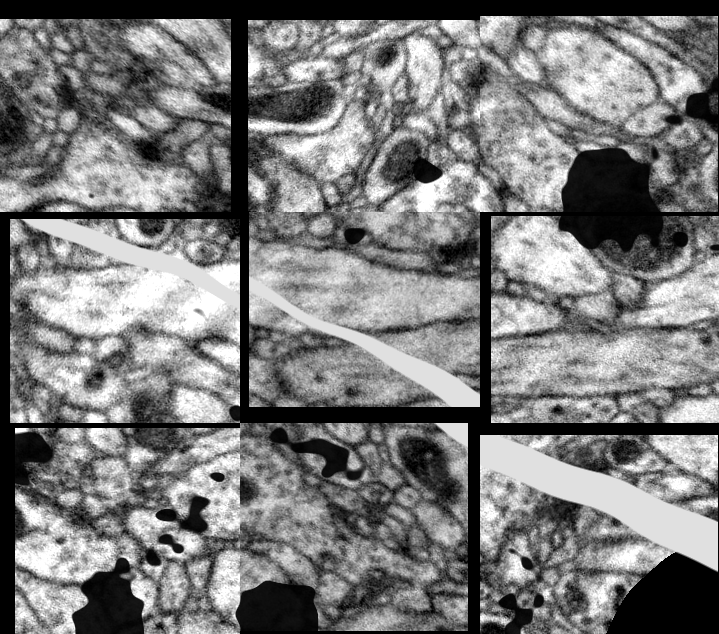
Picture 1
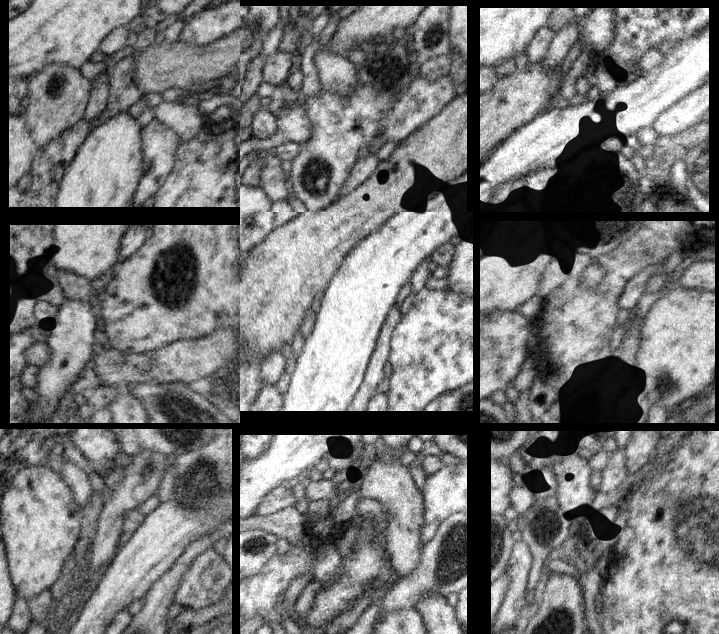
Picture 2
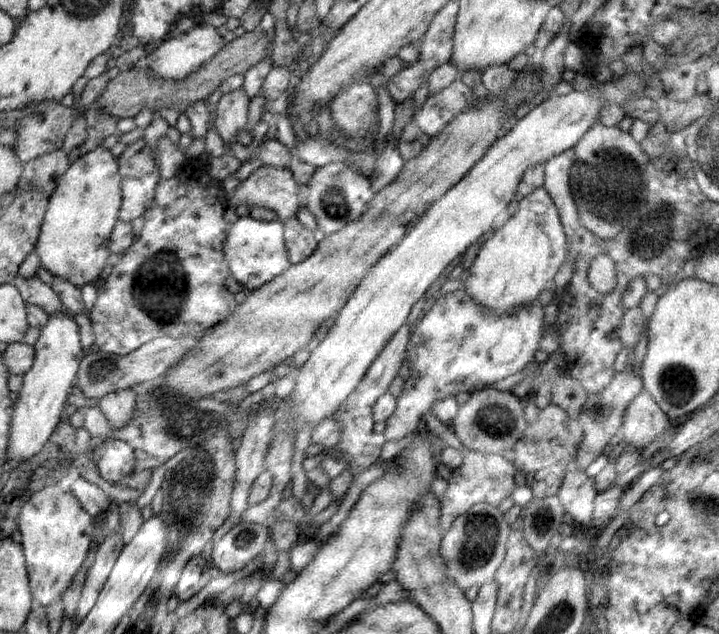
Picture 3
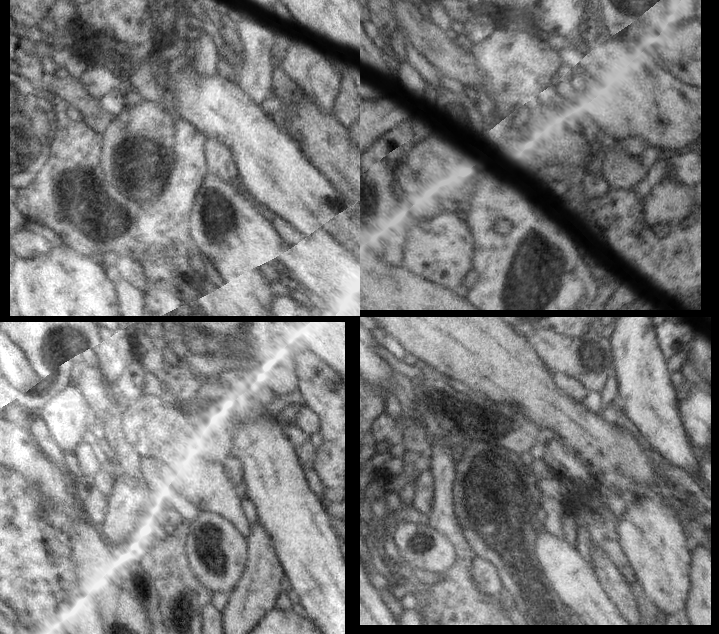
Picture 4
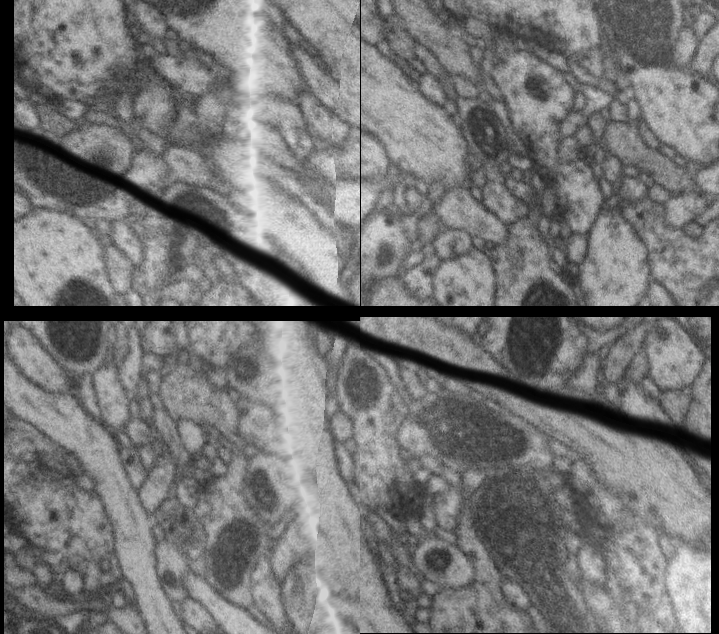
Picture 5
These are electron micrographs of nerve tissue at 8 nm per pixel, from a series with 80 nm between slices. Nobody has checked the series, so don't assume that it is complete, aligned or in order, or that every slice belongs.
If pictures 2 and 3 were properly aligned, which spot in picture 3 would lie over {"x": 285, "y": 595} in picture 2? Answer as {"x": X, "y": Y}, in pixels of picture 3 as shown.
{"x": 261, "y": 590}

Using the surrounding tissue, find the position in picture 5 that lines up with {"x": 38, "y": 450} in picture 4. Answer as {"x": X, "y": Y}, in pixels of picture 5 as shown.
{"x": 82, "y": 418}

